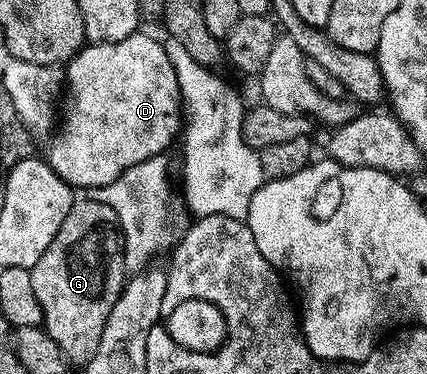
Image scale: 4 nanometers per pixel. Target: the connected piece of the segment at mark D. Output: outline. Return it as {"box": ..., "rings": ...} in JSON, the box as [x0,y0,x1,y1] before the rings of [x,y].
{"box":[46,32,178,188],"rings":[[[137,32],[126,36],[117,42],[92,42],[85,45],[83,50],[79,50],[75,56],[67,63],[68,80],[66,76],[66,94],[68,90],[68,103],[64,106],[64,119],[60,122],[60,131],[56,135],[53,133],[52,147],[46,153],[46,161],[49,166],[54,168],[54,172],[63,182],[68,183],[73,188],[84,188],[106,186],[114,180],[118,180],[120,174],[132,165],[138,165],[150,160],[156,155],[163,155],[167,146],[172,142],[172,136],[176,132],[176,116],[178,120],[178,93],[175,78],[175,70],[168,59],[166,49],[163,45],[156,43],[148,34]]]}

